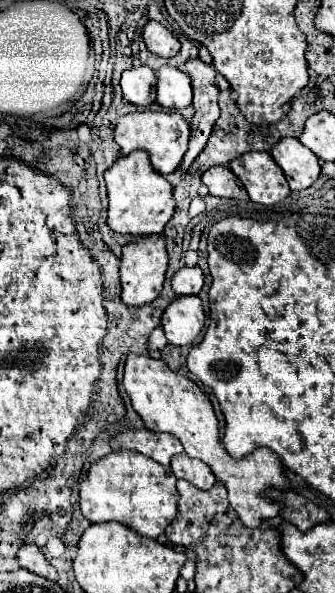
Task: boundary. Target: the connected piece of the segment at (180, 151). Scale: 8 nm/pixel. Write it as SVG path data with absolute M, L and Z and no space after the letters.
M135 111L135 113L123 115L117 119L117 127L115 127L113 135L115 135L115 141L121 145L123 155L127 155L135 149L145 149L151 157L151 165L165 177L179 167L179 163L187 151L189 123L179 113Z

